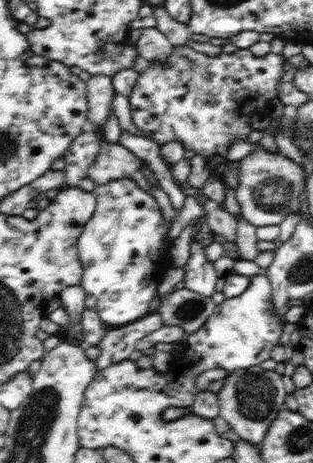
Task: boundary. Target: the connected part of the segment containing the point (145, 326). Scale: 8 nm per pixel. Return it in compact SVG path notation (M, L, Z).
M155 311L133 323L112 327L96 345L100 351L99 356L94 359L96 369L101 371L103 367L128 359L135 350L137 341L163 326L161 316Z

